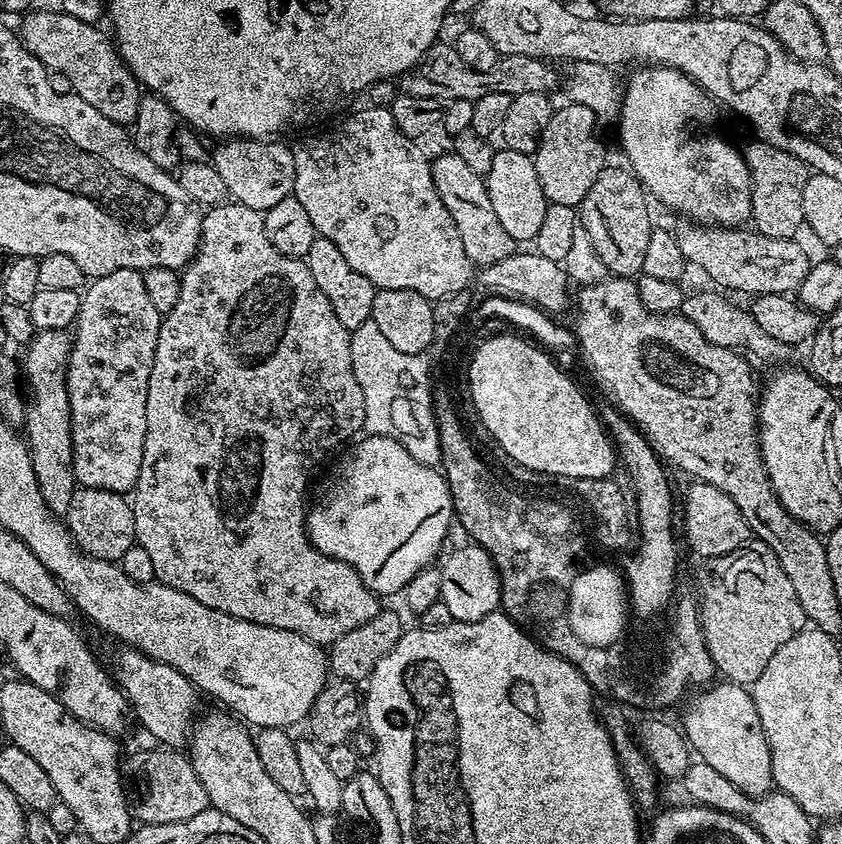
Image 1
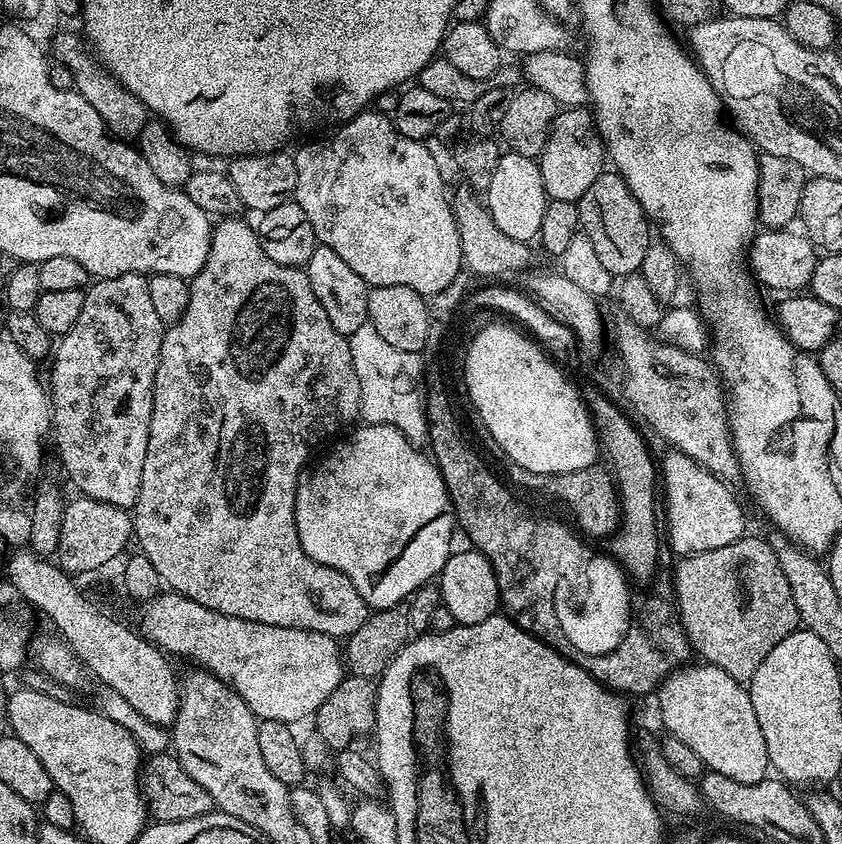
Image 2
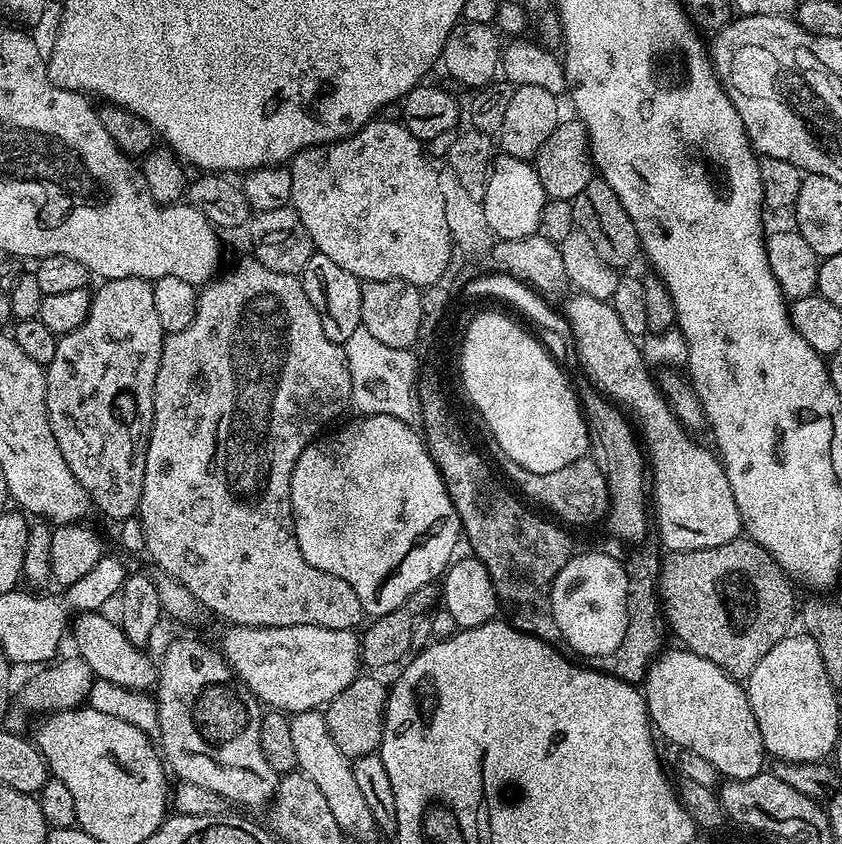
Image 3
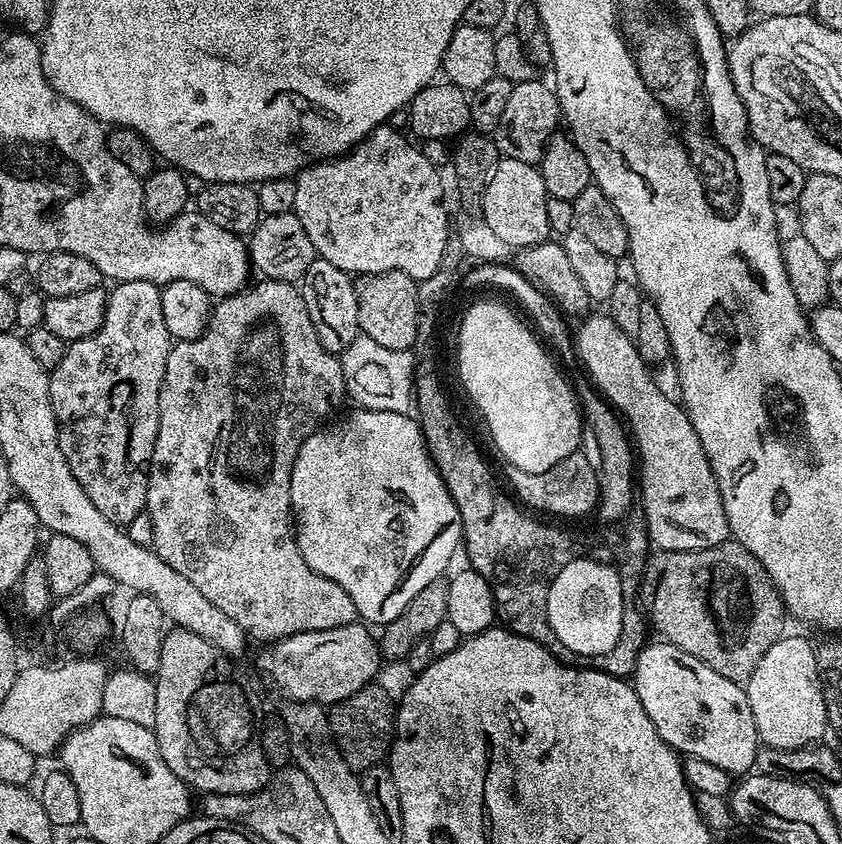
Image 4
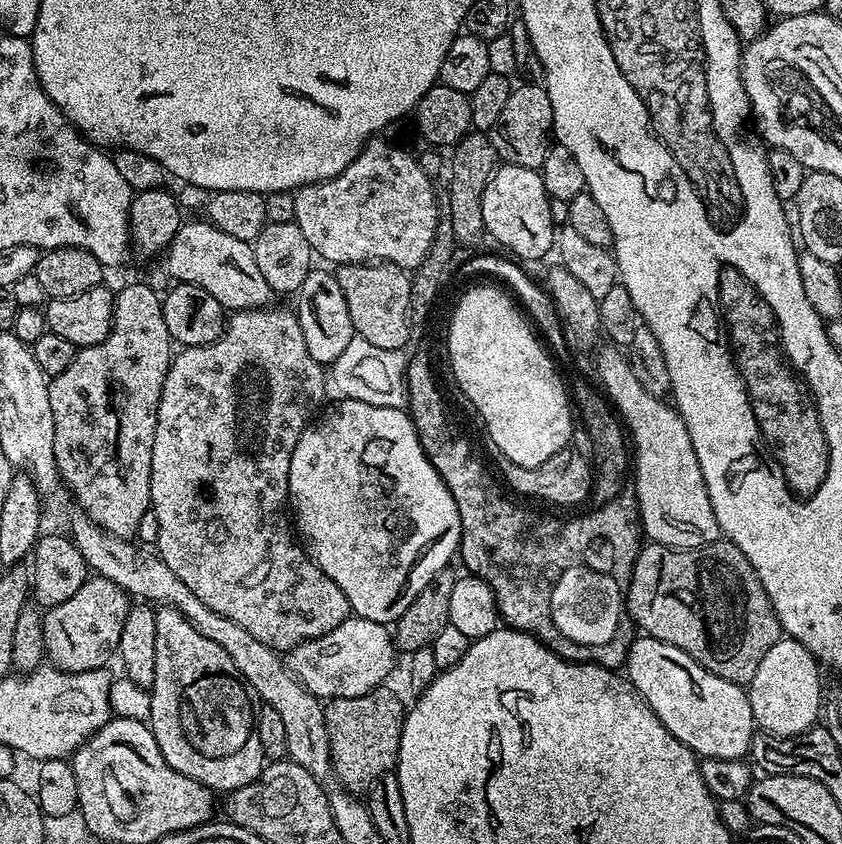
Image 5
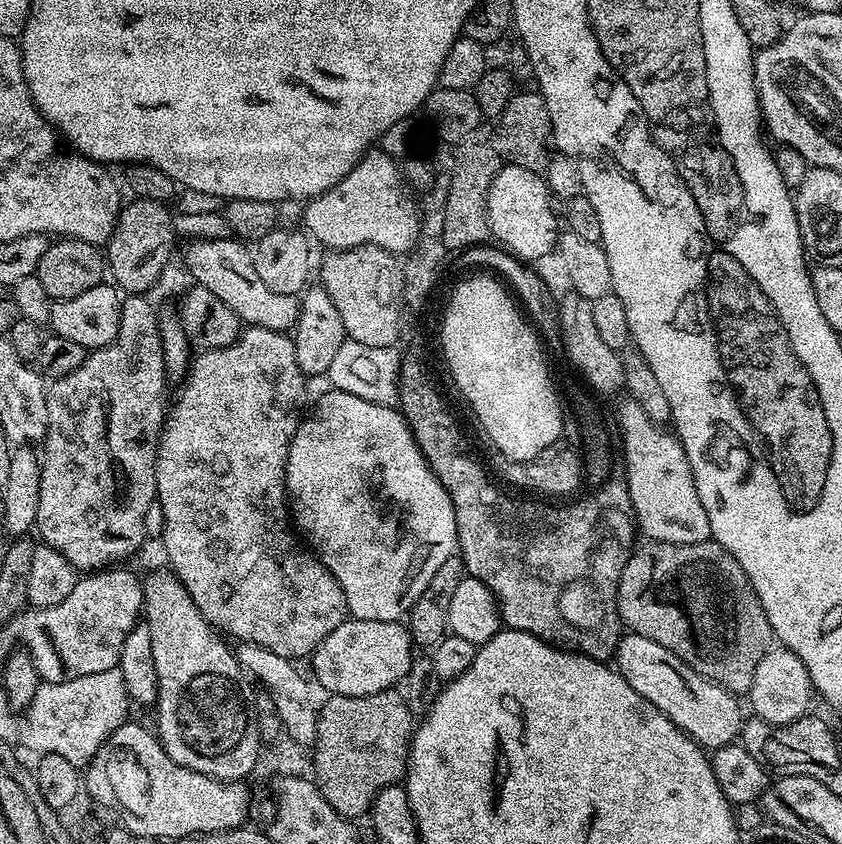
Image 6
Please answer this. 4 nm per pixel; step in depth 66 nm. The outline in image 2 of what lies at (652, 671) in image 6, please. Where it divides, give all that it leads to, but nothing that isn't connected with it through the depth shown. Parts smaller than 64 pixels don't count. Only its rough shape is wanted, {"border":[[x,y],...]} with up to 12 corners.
{"border":[[707,662],[660,683],[667,735],[707,771],[769,775],[748,689]]}

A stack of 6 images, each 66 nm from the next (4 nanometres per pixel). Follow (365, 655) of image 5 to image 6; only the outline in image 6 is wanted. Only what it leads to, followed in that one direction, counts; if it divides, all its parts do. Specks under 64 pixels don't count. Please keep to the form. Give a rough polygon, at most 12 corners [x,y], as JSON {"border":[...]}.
{"border":[[349,618],[310,657],[334,696],[395,689],[414,661],[403,623]]}

